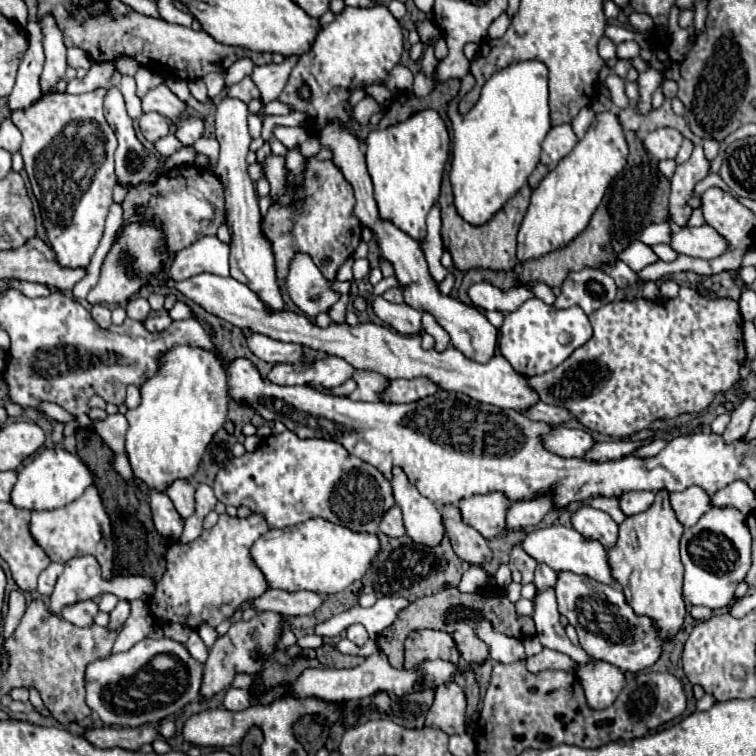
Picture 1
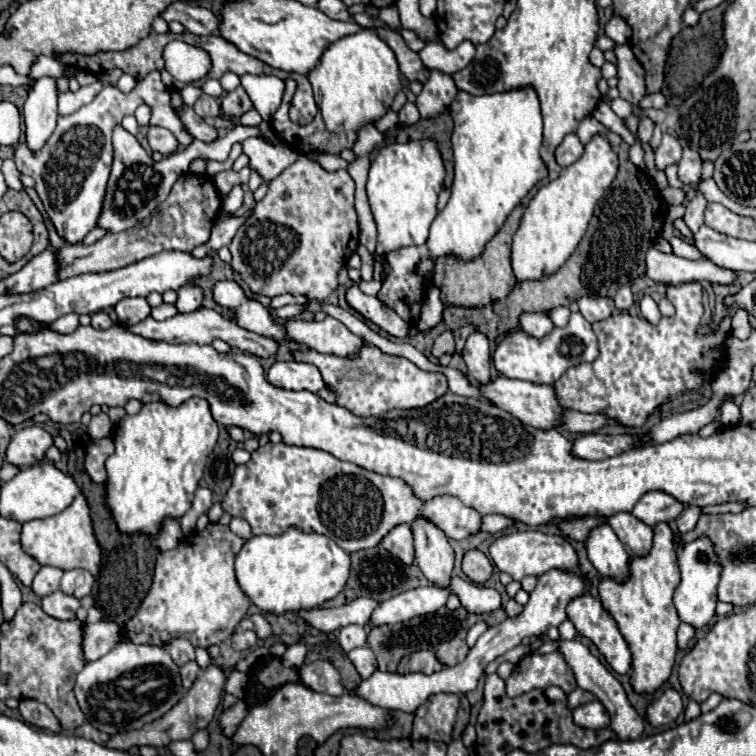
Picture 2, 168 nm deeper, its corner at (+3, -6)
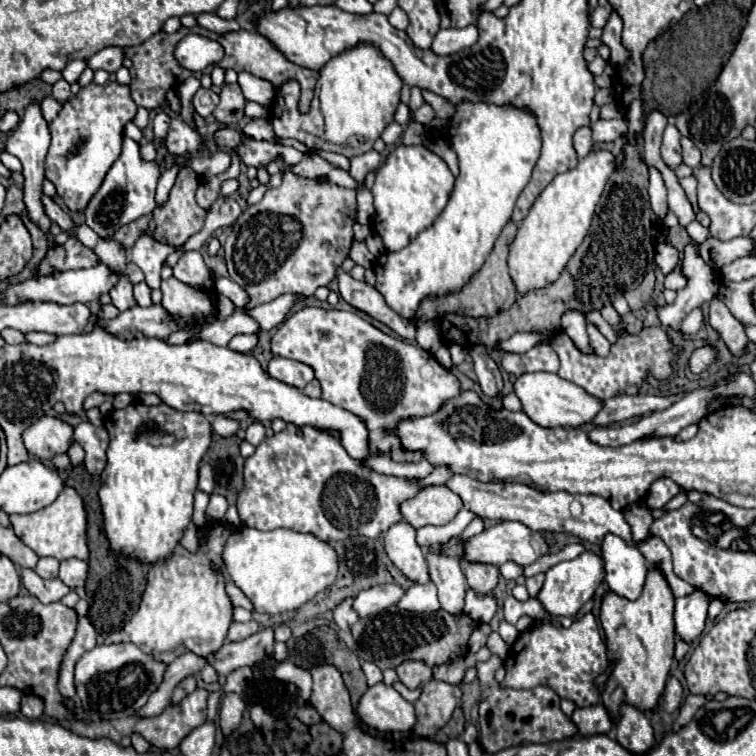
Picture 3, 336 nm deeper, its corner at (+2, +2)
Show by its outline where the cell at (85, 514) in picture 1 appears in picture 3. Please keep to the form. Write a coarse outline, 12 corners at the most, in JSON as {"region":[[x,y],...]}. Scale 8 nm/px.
{"region":[[70,486],[48,508],[12,514],[38,556],[88,560],[86,512]]}

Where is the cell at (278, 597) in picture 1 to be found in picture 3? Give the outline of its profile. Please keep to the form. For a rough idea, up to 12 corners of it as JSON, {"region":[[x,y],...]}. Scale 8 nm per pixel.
{"region":[[372,586],[354,598],[364,618],[398,604],[404,588]]}

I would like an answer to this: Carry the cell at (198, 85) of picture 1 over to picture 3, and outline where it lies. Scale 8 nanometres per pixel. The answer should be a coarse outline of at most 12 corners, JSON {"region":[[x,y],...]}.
{"region":[[204,88],[194,94],[196,114],[202,118],[214,112],[218,94]]}

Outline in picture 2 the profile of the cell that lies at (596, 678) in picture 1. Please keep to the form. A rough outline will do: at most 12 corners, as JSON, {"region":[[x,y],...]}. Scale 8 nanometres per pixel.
{"region":[[599,700],[573,710],[581,728],[609,726],[609,714]]}

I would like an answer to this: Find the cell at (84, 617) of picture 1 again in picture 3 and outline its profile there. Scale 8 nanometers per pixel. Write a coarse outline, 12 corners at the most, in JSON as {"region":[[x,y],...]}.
{"region":[[20,568],[26,590],[44,604],[58,602],[70,590],[58,578],[44,580]]}

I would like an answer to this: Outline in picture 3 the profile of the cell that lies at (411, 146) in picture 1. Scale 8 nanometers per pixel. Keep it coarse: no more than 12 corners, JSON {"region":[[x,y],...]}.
{"region":[[426,146],[376,172],[374,222],[396,252],[434,224],[454,190]]}

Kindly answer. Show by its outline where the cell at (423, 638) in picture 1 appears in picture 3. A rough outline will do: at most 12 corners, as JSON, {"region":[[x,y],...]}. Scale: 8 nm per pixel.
{"region":[[416,660],[396,668],[400,682],[410,690],[432,678],[432,668]]}

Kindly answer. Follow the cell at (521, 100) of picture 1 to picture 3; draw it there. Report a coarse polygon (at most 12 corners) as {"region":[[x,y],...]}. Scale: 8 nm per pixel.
{"region":[[462,102],[444,212],[374,264],[406,320],[482,268],[540,156],[528,110]]}

